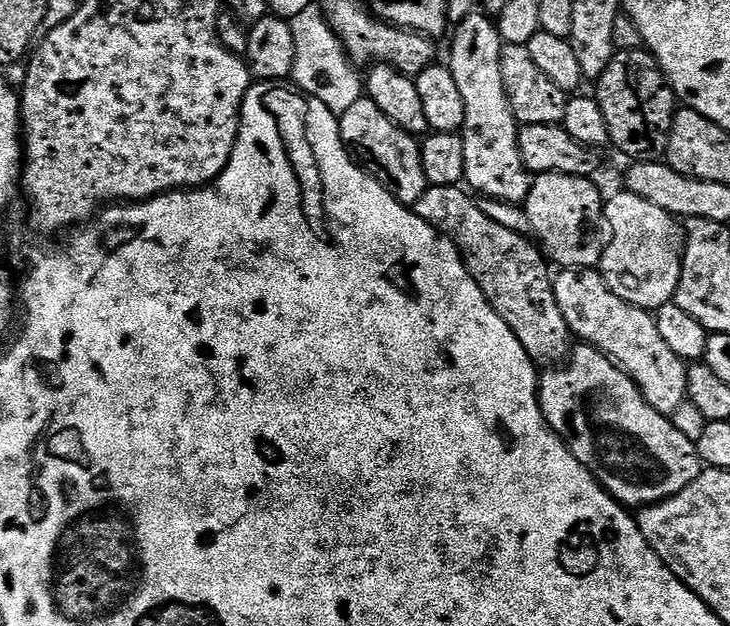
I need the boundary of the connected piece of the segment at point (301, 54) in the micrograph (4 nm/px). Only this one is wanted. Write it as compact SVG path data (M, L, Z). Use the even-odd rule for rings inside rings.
M312 3L291 20L294 30L294 70L291 79L297 89L307 96L318 98L326 110L330 110L338 118L343 116L354 102L362 98L362 76L348 59L348 53L344 50L344 44L334 34L334 30L328 25L328 19L319 3Z

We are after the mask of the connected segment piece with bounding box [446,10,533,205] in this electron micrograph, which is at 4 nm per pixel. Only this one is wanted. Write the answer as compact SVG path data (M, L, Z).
M477 10L470 13L463 22L455 25L453 32L450 36L450 39L452 38L452 57L446 60L446 67L454 74L454 82L458 85L458 90L466 105L466 122L462 129L462 135L466 146L464 178L467 187L473 193L481 192L479 195L489 200L501 200L523 205L532 188L533 177L526 170L526 166L522 162L522 154L518 150L520 125L516 123L516 115L506 98L506 86L502 82L500 55L505 43L500 38L497 21L493 17L485 16L483 11Z

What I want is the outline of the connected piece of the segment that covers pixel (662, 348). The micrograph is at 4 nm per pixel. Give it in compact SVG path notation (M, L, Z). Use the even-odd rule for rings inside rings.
M564 270L554 280L556 289L556 301L562 310L562 314L568 323L568 330L573 337L579 338L583 343L590 344L598 351L603 352L613 364L623 372L628 373L636 385L640 387L640 393L644 401L654 410L658 410L663 416L671 417L678 406L685 403L688 395L688 370L689 365L674 354L658 334L655 315L649 309L639 308L628 304L618 294L610 290L610 286L604 281L603 276L596 270Z

